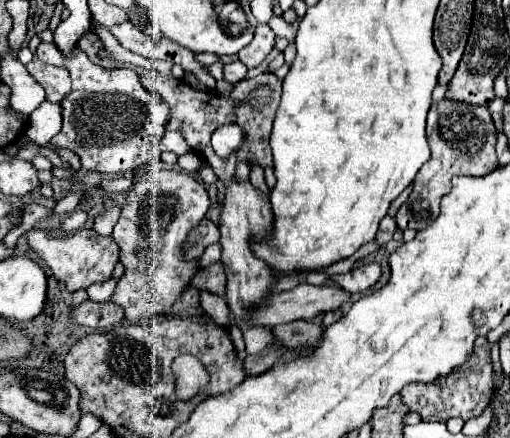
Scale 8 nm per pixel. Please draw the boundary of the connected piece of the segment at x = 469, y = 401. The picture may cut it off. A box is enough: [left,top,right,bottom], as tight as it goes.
[401,338,493,422]

